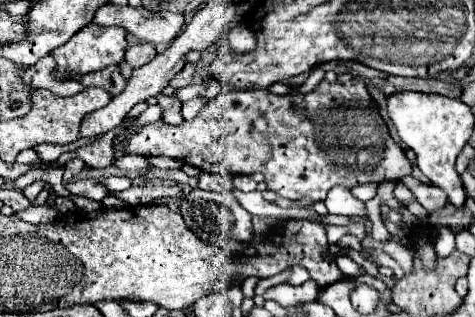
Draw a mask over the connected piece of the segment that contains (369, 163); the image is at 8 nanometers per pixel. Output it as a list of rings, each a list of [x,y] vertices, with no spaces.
[[[322,81],[312,93],[292,97],[292,95],[272,95],[260,89],[234,89],[220,93],[212,99],[194,119],[184,121],[182,125],[168,125],[156,121],[140,127],[134,133],[120,131],[114,137],[114,147],[124,147],[126,155],[166,155],[188,165],[198,167],[206,173],[222,175],[252,175],[262,173],[268,191],[278,193],[280,197],[292,199],[302,207],[312,207],[316,201],[324,201],[326,193],[334,185],[344,185],[348,189],[362,183],[382,183],[398,181],[404,175],[410,175],[412,167],[404,151],[388,133],[384,119],[378,113],[376,103],[370,99],[366,85],[362,81],[348,83],[328,83]]]

